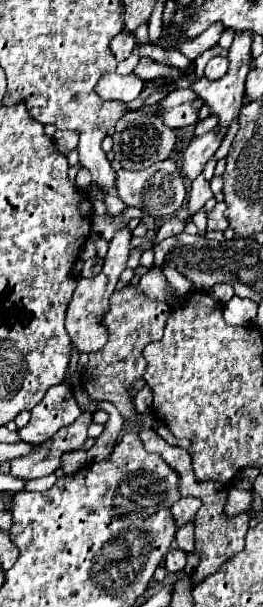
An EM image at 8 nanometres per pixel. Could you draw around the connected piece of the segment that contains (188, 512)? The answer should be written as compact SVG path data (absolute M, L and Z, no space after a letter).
M186 497L186 499L176 501L174 507L170 507L170 511L172 511L172 515L174 515L176 527L186 525L186 523L196 515L196 511L198 511L200 505L202 505L202 503L200 503L198 499L194 499L194 497Z

